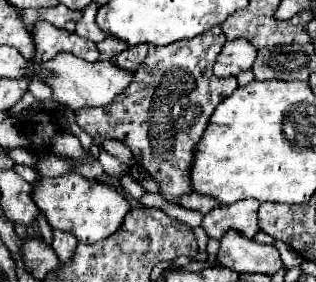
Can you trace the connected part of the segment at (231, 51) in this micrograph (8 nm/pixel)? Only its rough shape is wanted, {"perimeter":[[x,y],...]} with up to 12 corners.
{"perimeter":[[244,39],[226,41],[216,77],[238,75],[254,65],[256,47]]}

